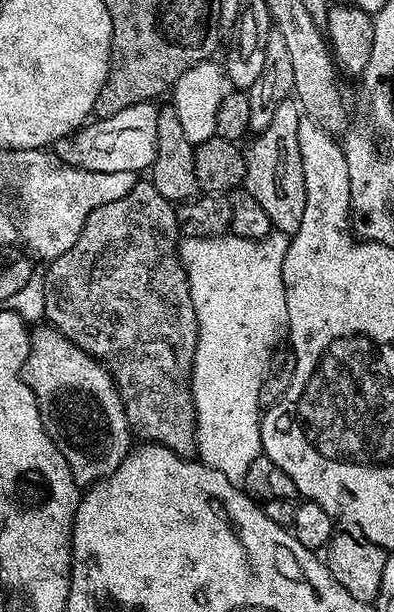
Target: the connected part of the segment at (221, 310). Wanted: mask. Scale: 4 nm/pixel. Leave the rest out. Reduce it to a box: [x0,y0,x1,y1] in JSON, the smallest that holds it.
[179,231,290,485]

